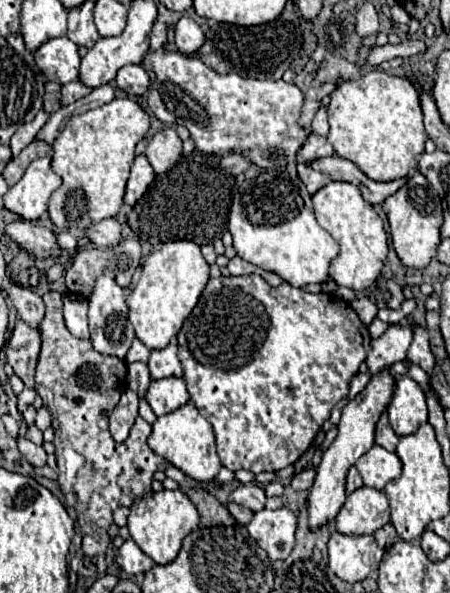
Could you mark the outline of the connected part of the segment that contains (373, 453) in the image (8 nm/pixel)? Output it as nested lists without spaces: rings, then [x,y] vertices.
[[[374,445],[366,455],[362,455],[356,467],[364,479],[364,485],[374,487],[378,491],[382,491],[388,481],[398,479],[402,473],[402,463],[398,455],[386,451],[380,445]]]

